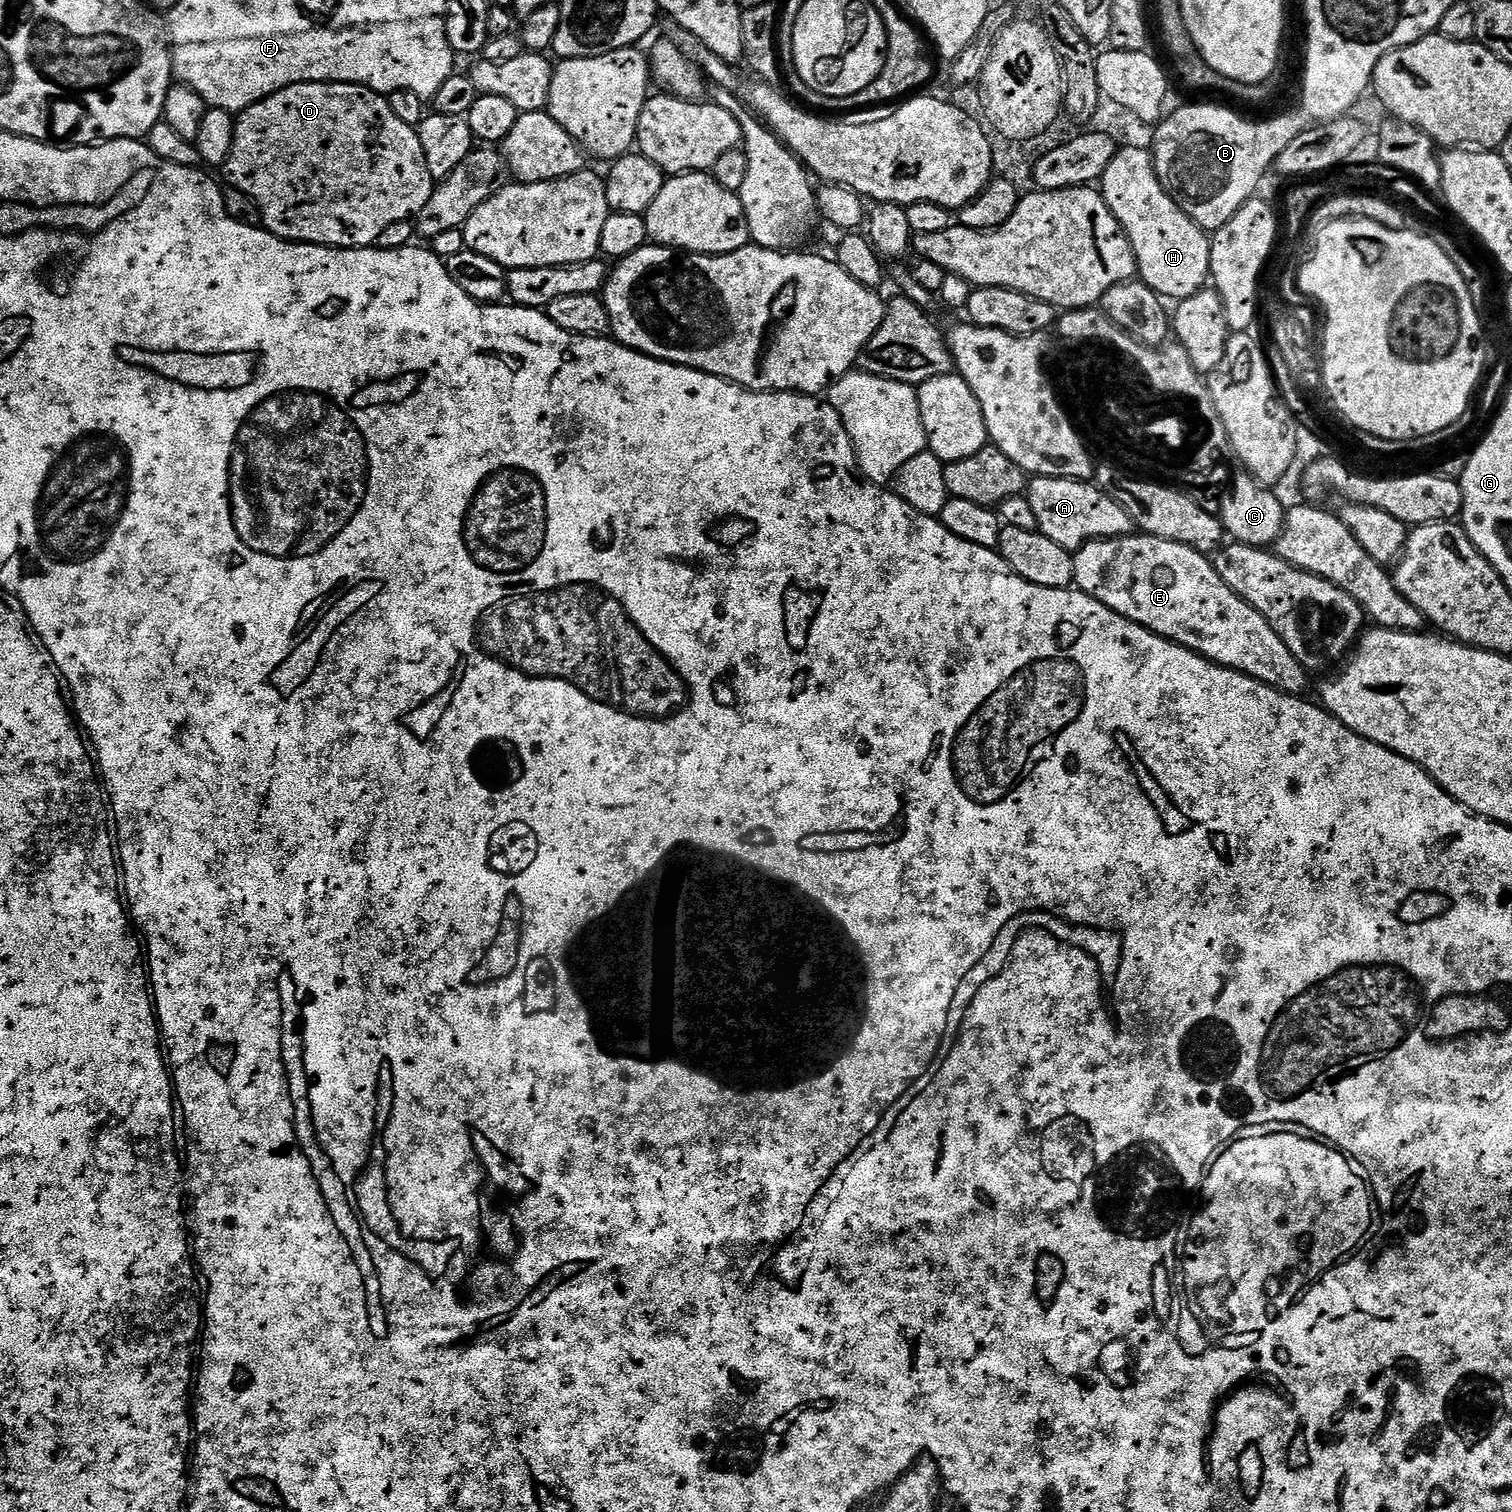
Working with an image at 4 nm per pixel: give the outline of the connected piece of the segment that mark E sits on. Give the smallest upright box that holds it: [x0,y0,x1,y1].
[1072,534,1310,697]

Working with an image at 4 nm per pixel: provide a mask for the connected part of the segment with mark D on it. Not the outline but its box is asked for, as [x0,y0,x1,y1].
[222,84,434,248]

